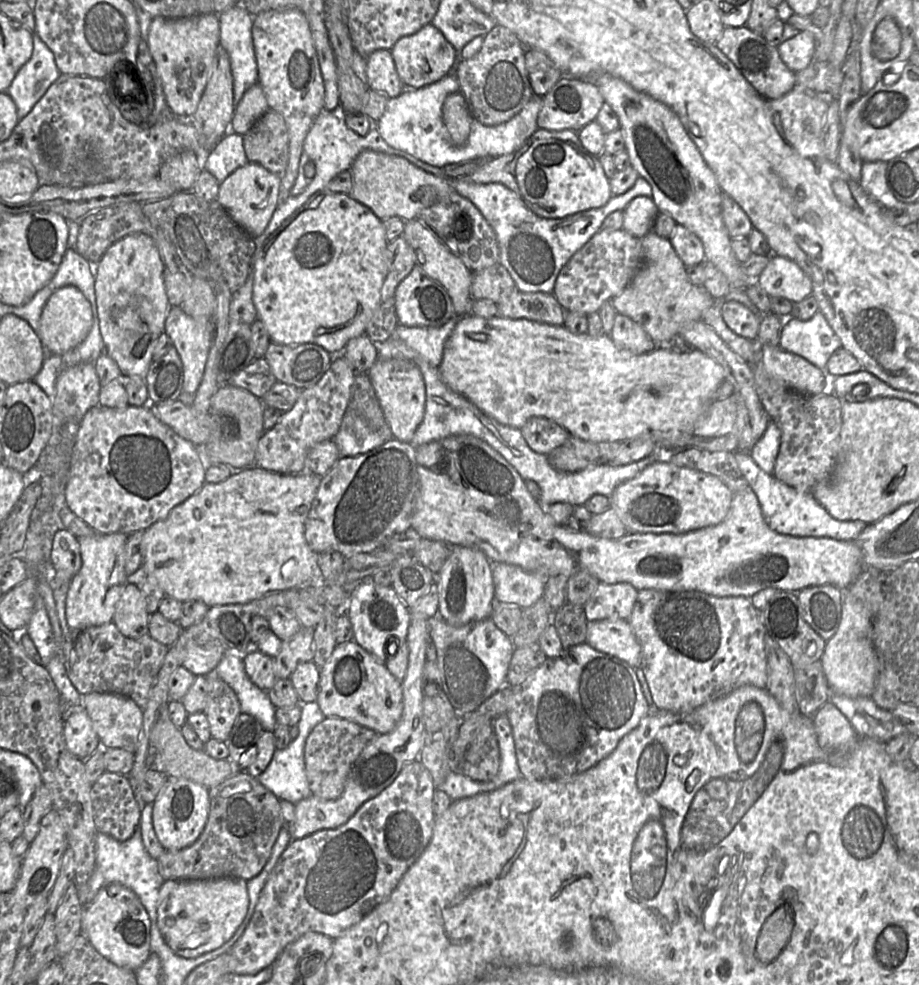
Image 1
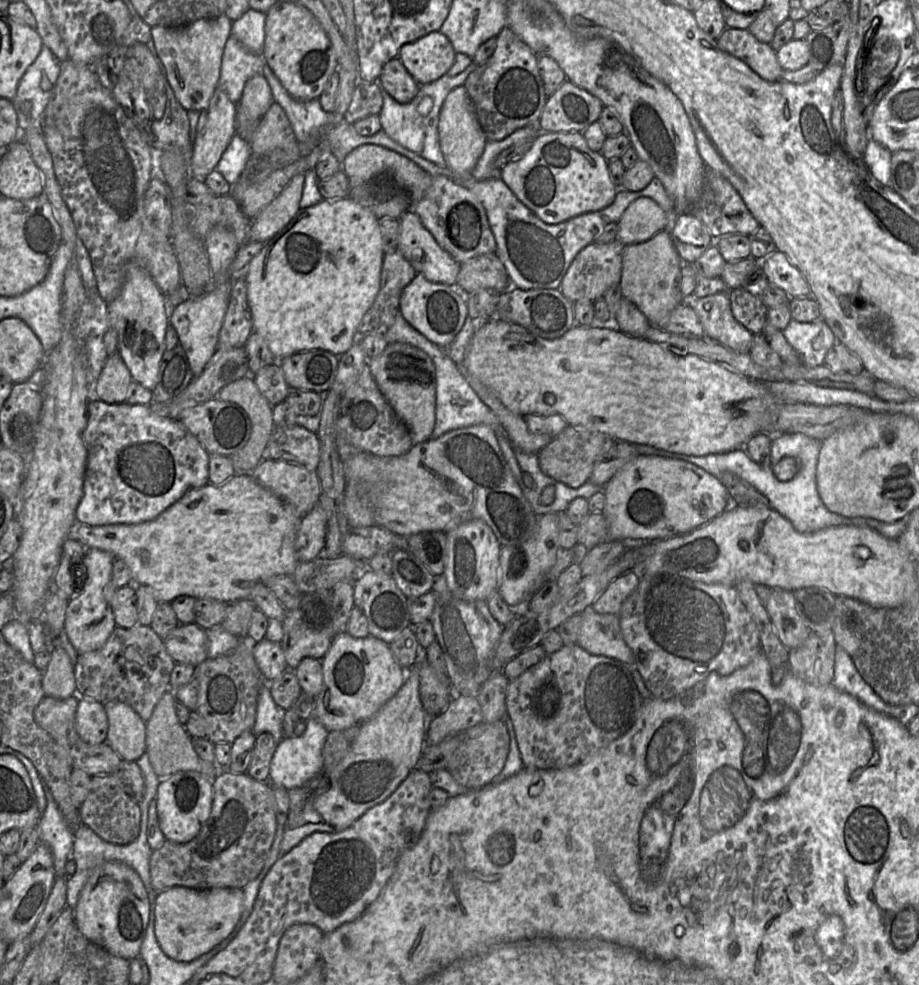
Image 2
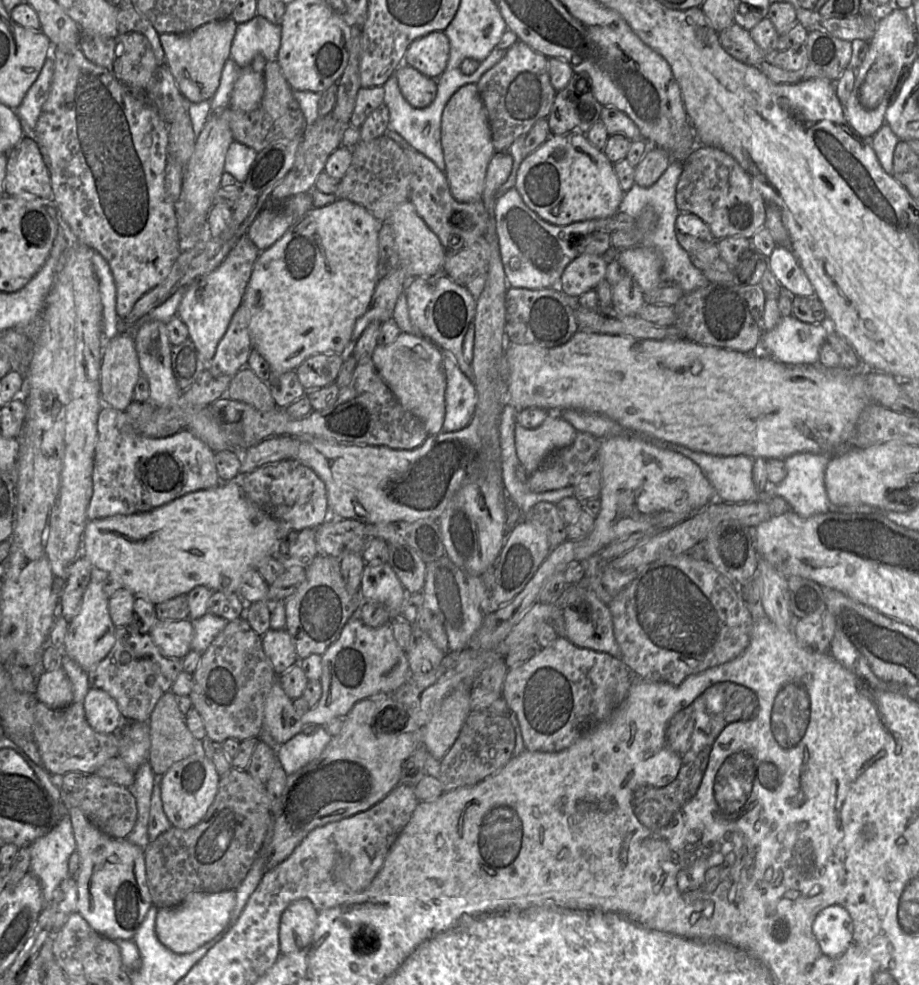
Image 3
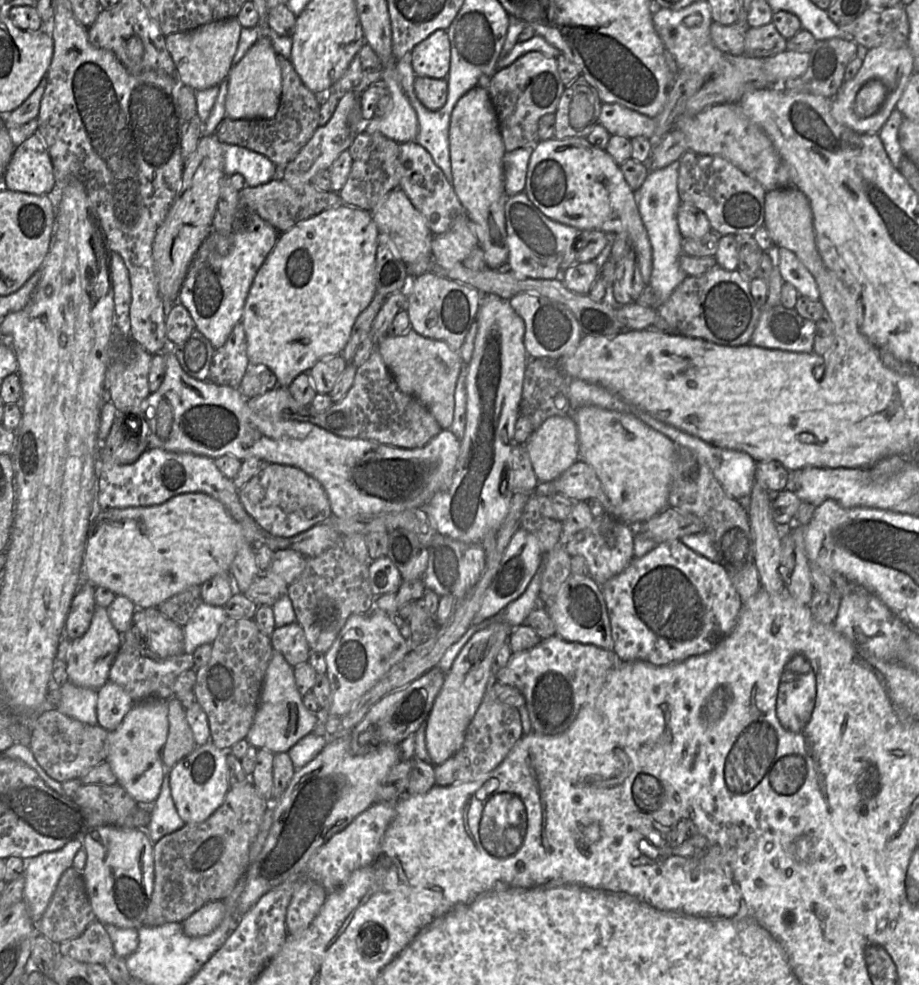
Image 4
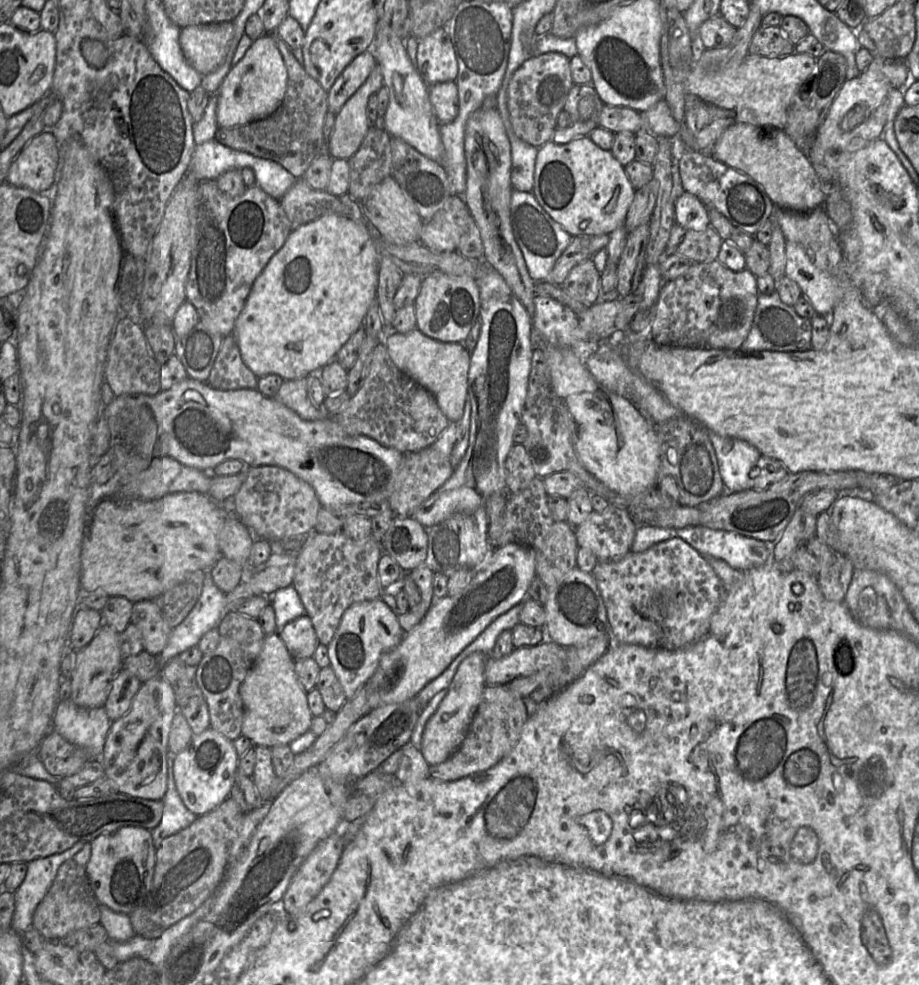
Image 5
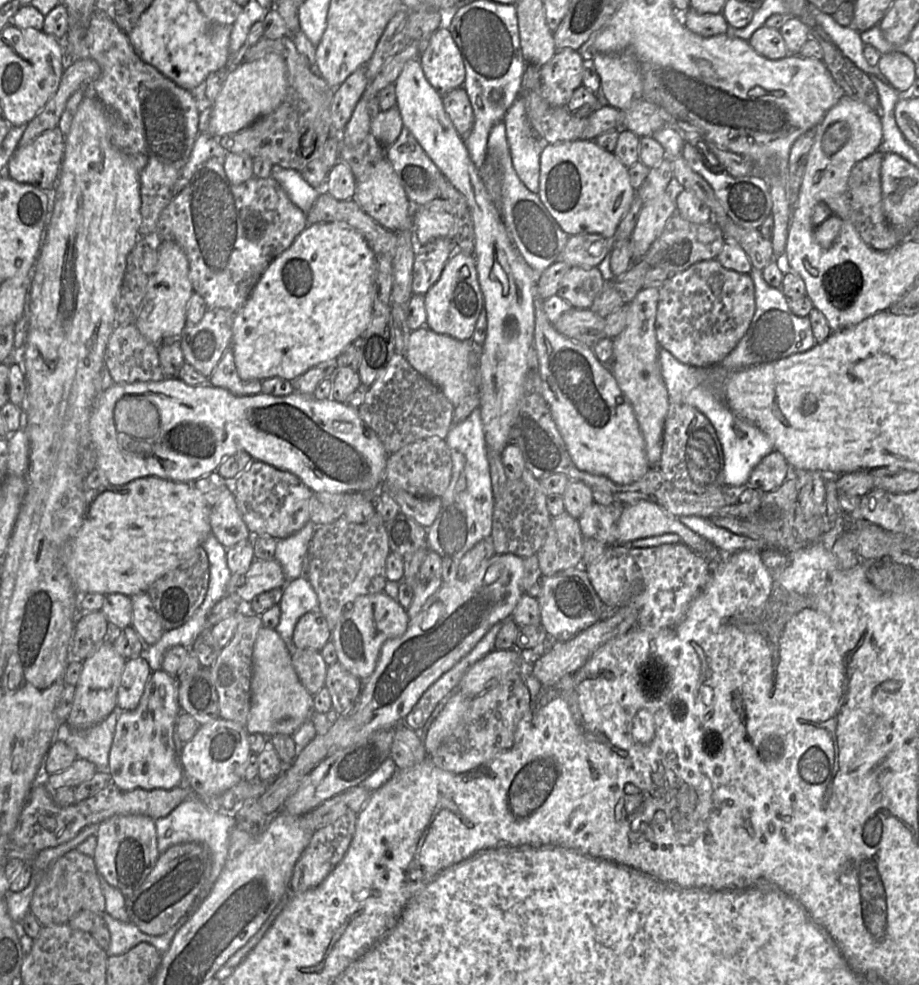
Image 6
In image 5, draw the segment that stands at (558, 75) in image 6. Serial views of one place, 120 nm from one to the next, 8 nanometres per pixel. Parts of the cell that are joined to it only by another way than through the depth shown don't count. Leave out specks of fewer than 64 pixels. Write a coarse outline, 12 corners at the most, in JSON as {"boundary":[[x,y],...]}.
{"boundary":[[529,56],[514,72],[507,108],[514,133],[552,139],[574,85],[570,58]]}

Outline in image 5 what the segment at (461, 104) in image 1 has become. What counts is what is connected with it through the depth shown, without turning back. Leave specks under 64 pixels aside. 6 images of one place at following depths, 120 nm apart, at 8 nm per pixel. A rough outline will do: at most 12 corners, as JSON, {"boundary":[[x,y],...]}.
{"boundary":[[497,109],[467,119],[463,200],[483,260],[532,317],[536,282],[510,223],[511,150]]}

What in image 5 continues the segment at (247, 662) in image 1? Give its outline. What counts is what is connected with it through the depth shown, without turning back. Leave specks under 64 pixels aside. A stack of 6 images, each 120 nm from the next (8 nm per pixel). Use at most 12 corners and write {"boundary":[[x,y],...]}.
{"boundary":[[307,615],[278,635],[294,660],[312,657],[319,644]]}

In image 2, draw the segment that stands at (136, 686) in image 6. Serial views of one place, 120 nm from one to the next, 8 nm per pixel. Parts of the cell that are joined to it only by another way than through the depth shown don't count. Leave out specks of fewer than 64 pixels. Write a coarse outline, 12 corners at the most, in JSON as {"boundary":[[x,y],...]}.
{"boundary":[[79,698],[75,730],[88,744],[106,742],[104,704]]}

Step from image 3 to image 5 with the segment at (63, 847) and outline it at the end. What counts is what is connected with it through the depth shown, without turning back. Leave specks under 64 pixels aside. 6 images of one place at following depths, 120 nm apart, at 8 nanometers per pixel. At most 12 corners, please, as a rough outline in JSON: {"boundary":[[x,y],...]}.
{"boundary":[[86,842],[27,863],[14,892],[11,928],[22,934],[60,865]]}

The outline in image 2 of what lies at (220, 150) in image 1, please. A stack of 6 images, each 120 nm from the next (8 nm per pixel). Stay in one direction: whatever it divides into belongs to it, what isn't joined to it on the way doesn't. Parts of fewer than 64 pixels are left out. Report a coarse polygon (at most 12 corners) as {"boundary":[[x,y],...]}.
{"boundary":[[235,134],[216,171],[232,186],[252,152]]}

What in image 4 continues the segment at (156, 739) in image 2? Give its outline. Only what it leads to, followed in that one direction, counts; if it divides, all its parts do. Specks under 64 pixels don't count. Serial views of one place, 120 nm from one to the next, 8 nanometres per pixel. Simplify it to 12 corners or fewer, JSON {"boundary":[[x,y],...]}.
{"boundary":[[171,697],[168,735],[161,750],[172,768],[196,744],[185,709]]}

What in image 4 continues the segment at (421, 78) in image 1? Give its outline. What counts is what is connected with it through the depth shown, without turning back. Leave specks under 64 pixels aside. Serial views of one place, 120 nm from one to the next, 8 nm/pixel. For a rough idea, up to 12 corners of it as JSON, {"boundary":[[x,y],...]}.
{"boundary":[[436,30],[411,50],[417,76],[446,79],[451,48]]}

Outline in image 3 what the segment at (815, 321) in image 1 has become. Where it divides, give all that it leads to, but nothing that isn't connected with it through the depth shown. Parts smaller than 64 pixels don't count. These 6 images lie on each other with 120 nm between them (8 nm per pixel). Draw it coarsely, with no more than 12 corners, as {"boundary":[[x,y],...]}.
{"boundary":[[782,317],[760,348],[785,364],[819,363],[831,329]]}

